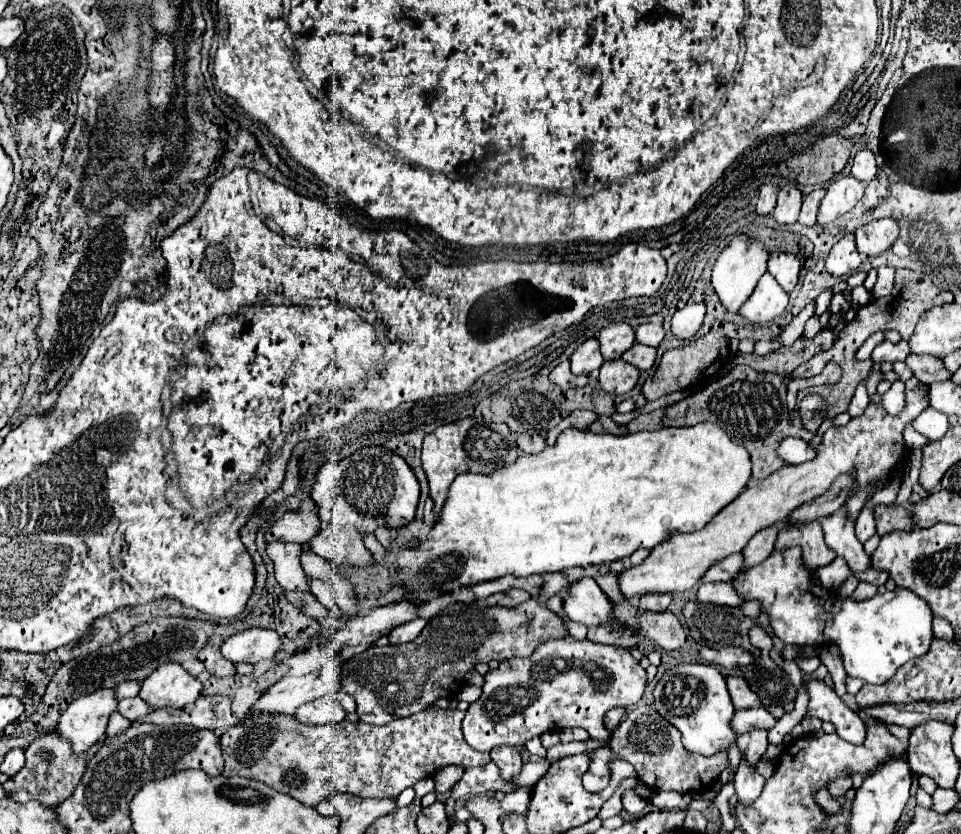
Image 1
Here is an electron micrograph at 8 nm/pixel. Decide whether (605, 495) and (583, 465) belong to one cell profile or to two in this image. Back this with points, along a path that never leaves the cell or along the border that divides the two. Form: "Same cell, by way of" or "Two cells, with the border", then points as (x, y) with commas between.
Same cell, by way of (590, 482)

